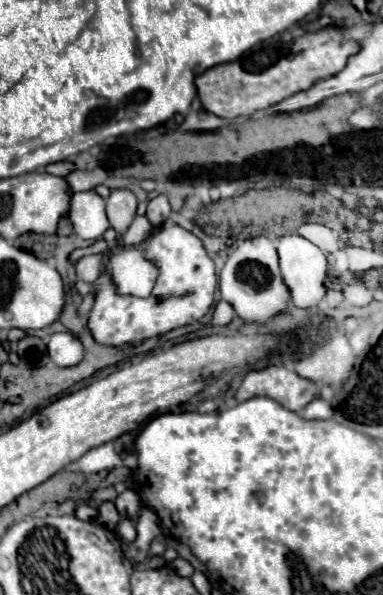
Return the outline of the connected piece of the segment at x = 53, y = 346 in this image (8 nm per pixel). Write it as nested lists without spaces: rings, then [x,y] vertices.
[[[72,332],[52,334],[48,340],[48,352],[52,362],[62,368],[76,366],[84,358],[84,346]]]

